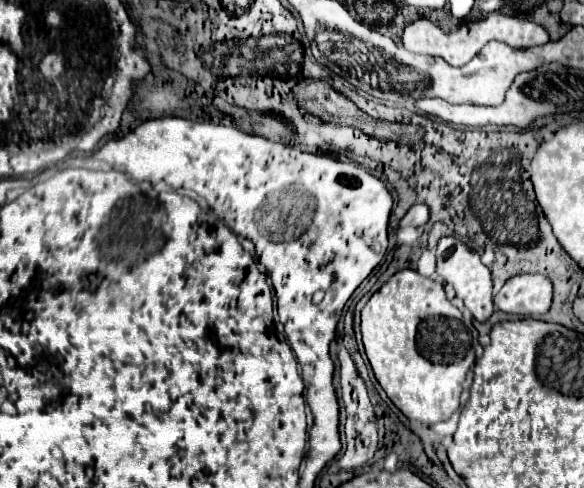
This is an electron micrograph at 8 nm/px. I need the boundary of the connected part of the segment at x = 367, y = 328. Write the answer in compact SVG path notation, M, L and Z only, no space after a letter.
M410 268L396 272L362 308L362 342L374 376L388 398L408 420L434 424L448 420L458 410L462 384L468 370L476 362L472 344L474 330L458 324L462 324L462 312L444 296L444 286L432 278L420 276Z

